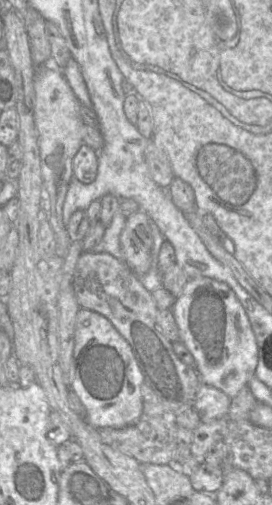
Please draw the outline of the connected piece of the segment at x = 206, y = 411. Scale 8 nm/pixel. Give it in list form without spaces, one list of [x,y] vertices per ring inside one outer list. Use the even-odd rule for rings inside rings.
[[[201,384],[193,400],[193,406],[199,414],[200,421],[207,423],[226,417],[230,402],[231,398],[223,391]]]

